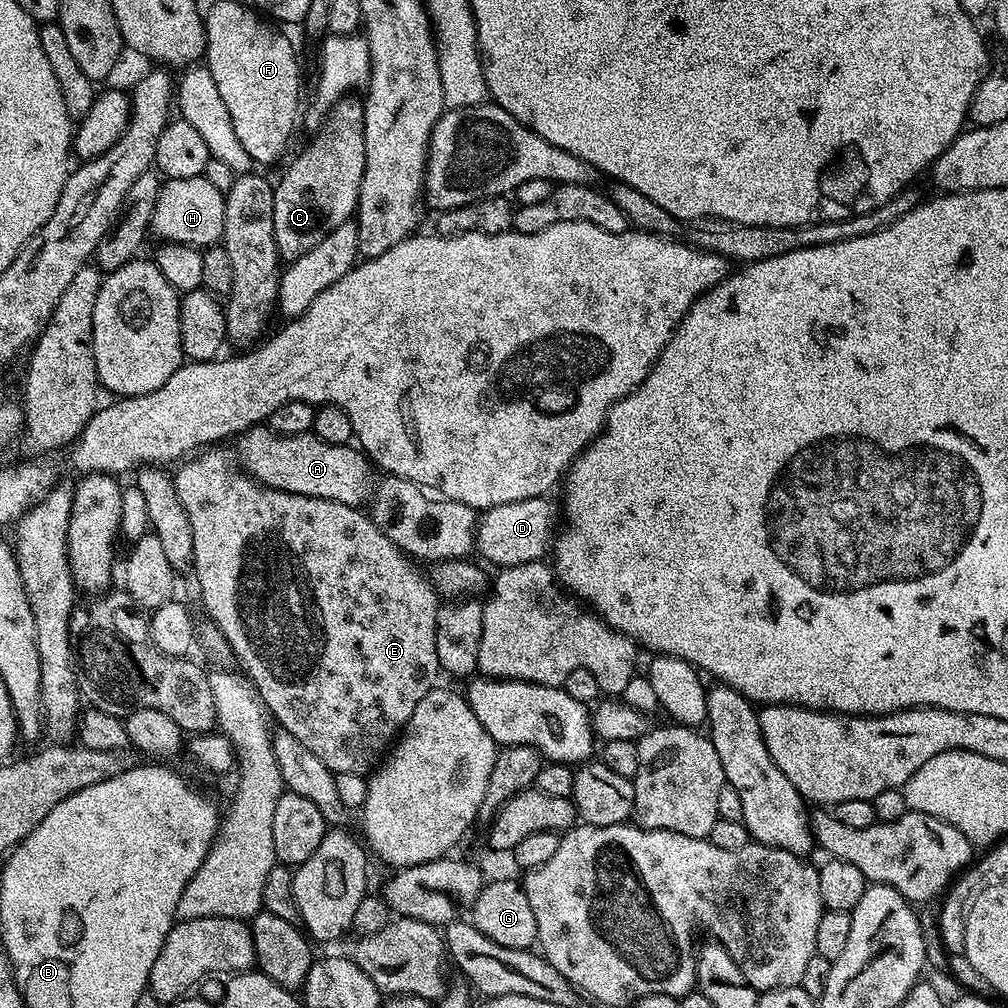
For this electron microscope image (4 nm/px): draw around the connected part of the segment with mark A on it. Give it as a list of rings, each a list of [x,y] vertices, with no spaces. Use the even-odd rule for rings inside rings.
[[[257,426],[248,429],[235,441],[234,455],[243,471],[252,479],[268,488],[282,490],[290,494],[306,494],[310,498],[326,498],[334,502],[342,502],[353,506],[360,506],[371,497],[374,491],[374,479],[372,480],[373,465],[359,447],[347,444],[331,444],[322,442],[311,431],[296,433],[293,436],[284,436],[275,432],[269,426]]]

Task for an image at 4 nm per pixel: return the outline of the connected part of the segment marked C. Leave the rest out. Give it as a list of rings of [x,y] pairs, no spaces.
[[[349,95],[331,109],[328,129],[320,132],[308,148],[298,153],[280,181],[275,181],[274,242],[281,261],[291,262],[306,254],[326,234],[349,223],[356,215],[362,174],[366,170],[364,141],[364,102],[359,95]]]

